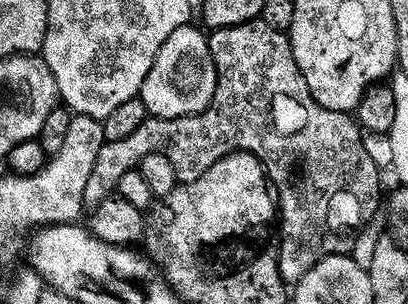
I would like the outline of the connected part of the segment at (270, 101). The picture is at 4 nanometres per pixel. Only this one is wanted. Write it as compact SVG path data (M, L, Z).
M259 18L241 23L240 26L215 28L209 33L208 39L210 49L214 55L214 65L218 71L218 89L214 95L213 105L196 116L181 116L180 118L168 119L147 115L144 122L140 124L139 129L136 130L136 134L128 134L128 138L120 138L119 140L107 140L106 145L100 150L100 154L96 156L96 166L92 168L92 175L88 178L88 186L85 187L84 192L84 205L87 209L93 210L97 204L104 202L107 196L117 189L120 177L123 174L128 174L128 170L137 168L138 163L148 154L164 154L178 171L179 177L183 181L188 181L200 178L200 175L204 174L210 166L215 165L220 158L226 157L229 153L237 151L250 152L265 165L267 175L271 181L277 182L277 180L284 179L286 183L292 186L293 200L286 200L283 204L281 201L280 204L280 267L283 281L297 282L304 274L308 274L308 270L312 270L312 266L316 266L316 262L320 262L325 256L341 256L353 253L354 244L360 238L361 232L379 215L378 203L381 200L383 203L384 200L384 192L382 196L382 180L378 177L380 169L366 149L364 133L358 127L357 119L353 115L344 112L328 110L314 101L312 94L308 90L308 82L304 82L304 74L300 74L300 66L296 66L296 58L290 49L290 37L285 31L278 31L276 28L266 25Z

